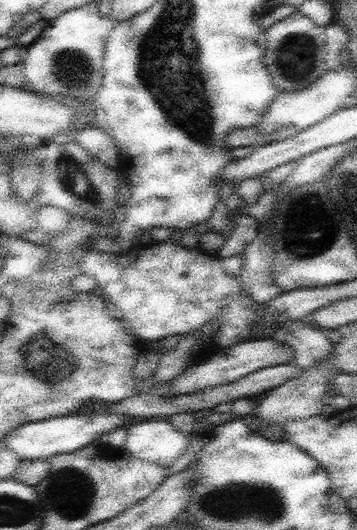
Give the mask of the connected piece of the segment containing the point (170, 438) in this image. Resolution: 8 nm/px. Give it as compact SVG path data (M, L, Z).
M153 418L127 426L125 449L133 456L169 468L187 451L190 437L167 418Z

